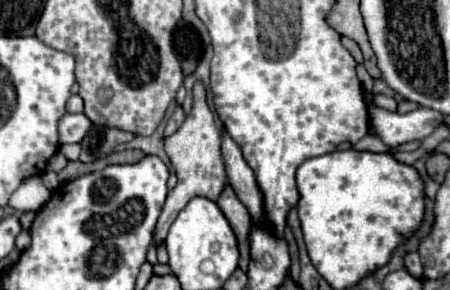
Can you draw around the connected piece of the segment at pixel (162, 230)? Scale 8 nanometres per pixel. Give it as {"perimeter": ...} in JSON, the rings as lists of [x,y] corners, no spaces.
{"perimeter":[[[201,82],[195,84],[193,88],[193,110],[191,114],[185,118],[183,126],[165,140],[165,152],[171,158],[171,164],[177,172],[177,186],[167,194],[167,202],[163,206],[163,212],[159,216],[157,228],[155,228],[155,242],[159,244],[161,240],[167,238],[169,226],[173,224],[173,220],[177,218],[177,214],[187,206],[187,202],[195,196],[205,196],[209,200],[219,200],[219,196],[223,194],[225,186],[227,186],[227,172],[225,172],[225,164],[223,164],[223,154],[221,154],[221,136],[219,130],[213,122],[213,114],[205,102],[205,88]]]}

